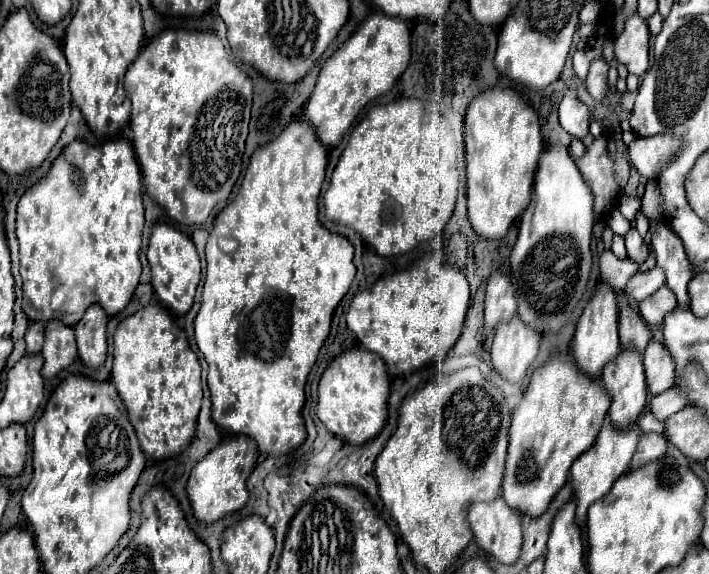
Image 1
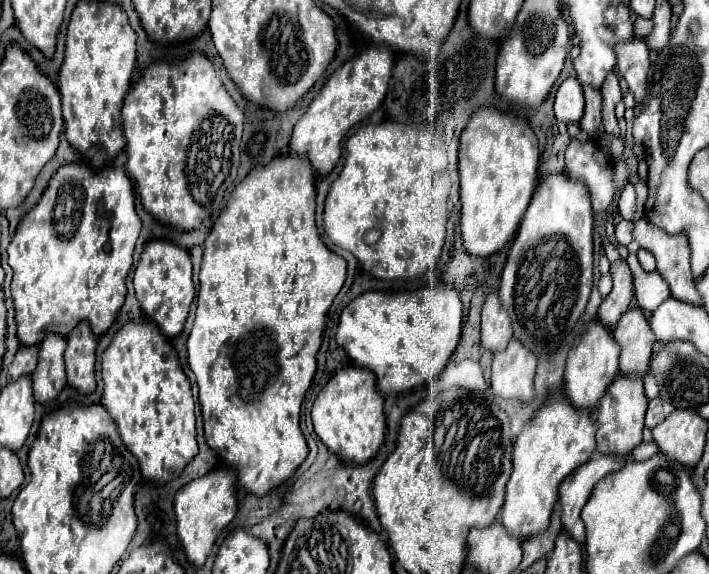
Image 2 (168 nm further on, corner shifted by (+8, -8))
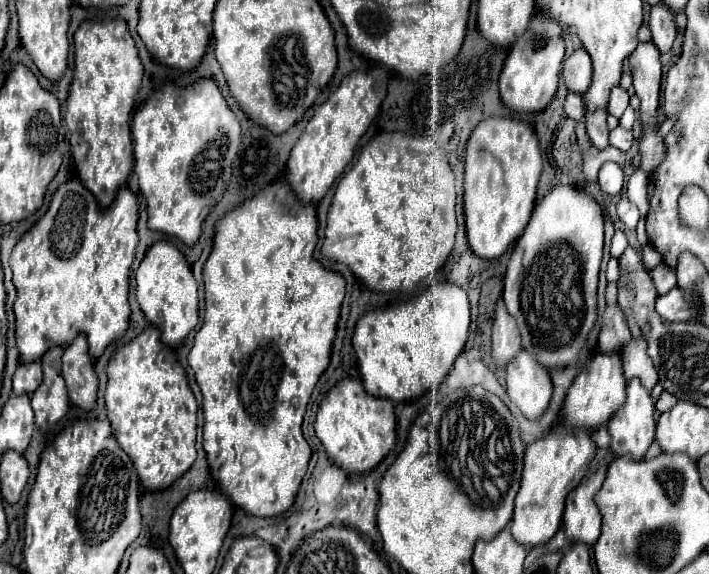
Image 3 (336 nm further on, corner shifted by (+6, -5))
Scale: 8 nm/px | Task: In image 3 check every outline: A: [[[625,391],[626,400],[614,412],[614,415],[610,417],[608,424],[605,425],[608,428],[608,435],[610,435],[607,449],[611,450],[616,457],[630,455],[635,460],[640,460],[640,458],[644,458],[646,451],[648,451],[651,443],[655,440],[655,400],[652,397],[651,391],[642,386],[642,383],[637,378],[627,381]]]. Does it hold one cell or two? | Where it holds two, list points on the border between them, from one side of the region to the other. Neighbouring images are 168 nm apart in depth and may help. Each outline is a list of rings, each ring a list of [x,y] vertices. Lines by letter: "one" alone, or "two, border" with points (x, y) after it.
A: one

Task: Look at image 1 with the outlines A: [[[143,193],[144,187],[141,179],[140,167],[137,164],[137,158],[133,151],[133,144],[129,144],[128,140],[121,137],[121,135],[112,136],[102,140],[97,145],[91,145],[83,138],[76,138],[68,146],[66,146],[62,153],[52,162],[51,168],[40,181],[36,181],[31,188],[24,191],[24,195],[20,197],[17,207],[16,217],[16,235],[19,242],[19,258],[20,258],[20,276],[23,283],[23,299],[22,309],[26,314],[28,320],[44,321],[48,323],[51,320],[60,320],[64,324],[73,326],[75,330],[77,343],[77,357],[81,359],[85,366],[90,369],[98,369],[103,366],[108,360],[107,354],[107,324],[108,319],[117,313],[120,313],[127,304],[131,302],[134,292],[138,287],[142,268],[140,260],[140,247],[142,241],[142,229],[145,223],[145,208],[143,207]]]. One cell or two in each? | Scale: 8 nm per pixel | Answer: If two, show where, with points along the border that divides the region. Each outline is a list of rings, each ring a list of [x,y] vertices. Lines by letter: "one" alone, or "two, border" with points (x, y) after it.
A: two, border (108, 317), (97, 303), (93, 303), (74, 326)

